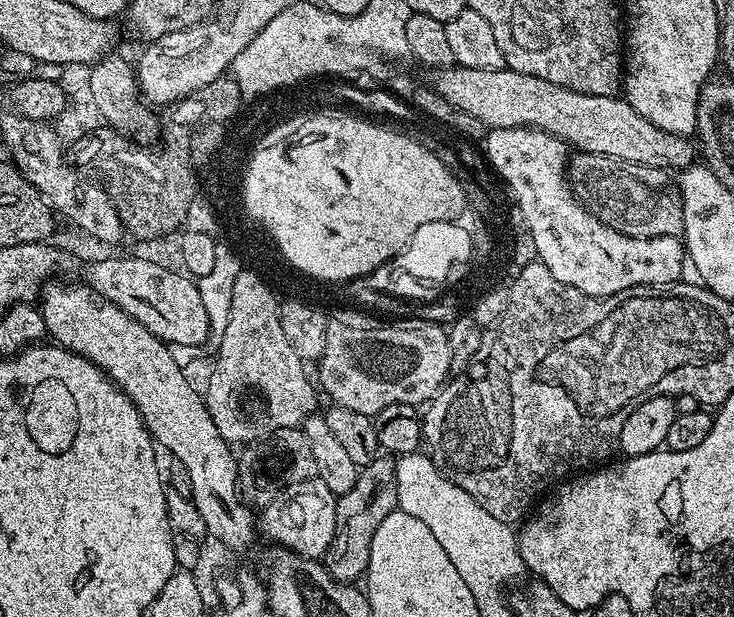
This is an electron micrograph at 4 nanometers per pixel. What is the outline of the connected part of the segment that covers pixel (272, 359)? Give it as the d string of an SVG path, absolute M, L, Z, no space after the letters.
M241 269L231 294L229 321L226 330L223 331L223 337L216 346L218 358L215 357L214 360L214 373L204 389L205 408L214 420L214 426L217 427L222 438L233 446L243 445L252 438L250 437L252 426L244 416L241 404L242 392L246 390L258 390L264 396L266 412L275 429L301 427L305 420L317 411L317 389L308 381L305 361L290 345L286 334L283 333L280 302L279 299L276 300L271 289L273 290L273 287L255 269Z

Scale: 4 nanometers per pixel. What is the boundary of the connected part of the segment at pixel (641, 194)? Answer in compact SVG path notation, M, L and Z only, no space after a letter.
M577 151L568 161L566 175L572 195L580 205L589 209L594 218L622 234L652 240L656 236L679 237L684 231L680 189L665 169L647 168L593 152Z

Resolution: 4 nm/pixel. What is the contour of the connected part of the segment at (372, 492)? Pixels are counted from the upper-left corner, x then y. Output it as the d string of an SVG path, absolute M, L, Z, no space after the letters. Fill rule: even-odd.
M378 458L370 462L366 467L359 469L354 486L346 490L346 494L336 498L336 525L334 526L334 538L331 546L322 557L322 563L338 582L355 585L356 579L363 577L368 570L370 562L370 542L374 542L374 530L382 526L382 521L391 512L398 508L398 482L396 481L396 460L392 458Z

